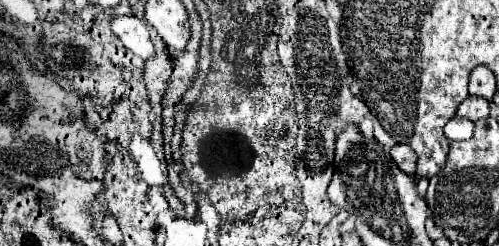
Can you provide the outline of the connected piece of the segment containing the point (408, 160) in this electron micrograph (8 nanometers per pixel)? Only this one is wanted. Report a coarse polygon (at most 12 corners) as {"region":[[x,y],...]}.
{"region":[[408,144],[390,148],[390,156],[406,174],[416,172],[416,154]]}

